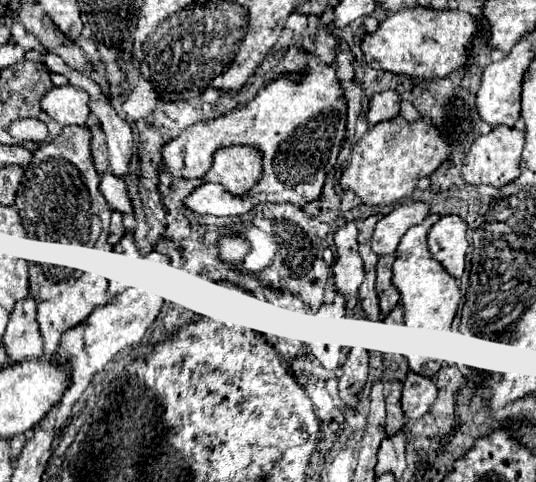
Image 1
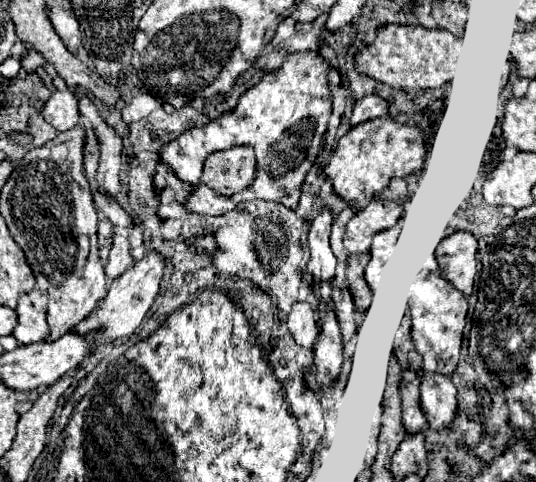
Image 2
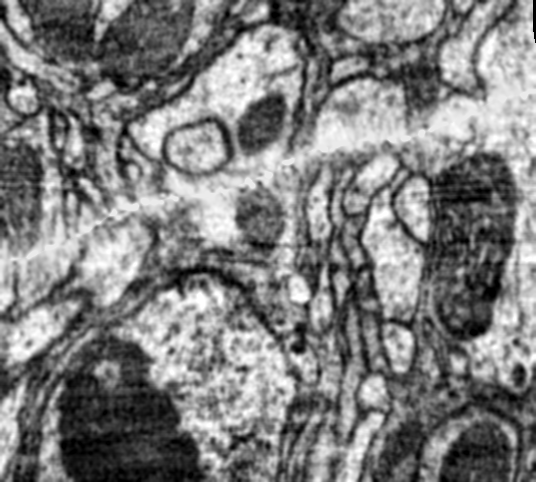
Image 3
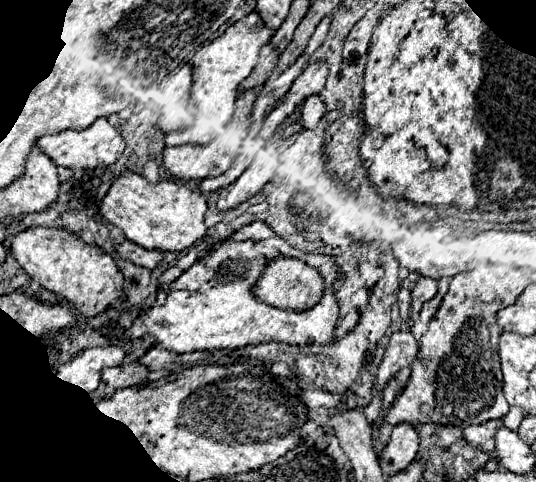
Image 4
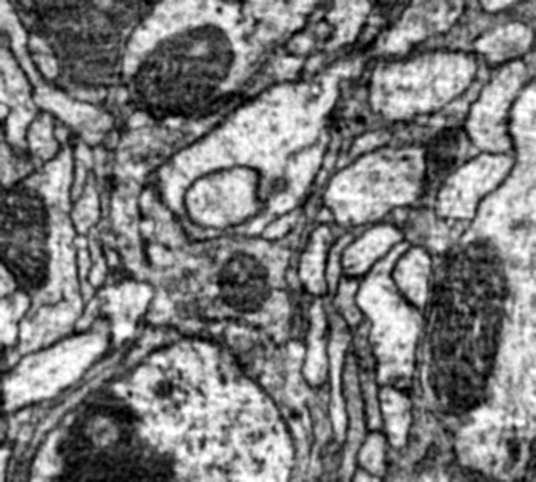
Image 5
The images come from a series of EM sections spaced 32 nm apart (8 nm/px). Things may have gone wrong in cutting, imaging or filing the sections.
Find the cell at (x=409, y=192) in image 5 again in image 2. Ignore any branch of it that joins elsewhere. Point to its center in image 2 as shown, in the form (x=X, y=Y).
(x=364, y=160)

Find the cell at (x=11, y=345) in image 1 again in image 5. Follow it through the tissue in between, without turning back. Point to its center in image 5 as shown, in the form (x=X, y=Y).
(x=4, y=316)

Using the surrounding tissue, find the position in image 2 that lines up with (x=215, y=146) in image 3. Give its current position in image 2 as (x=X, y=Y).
(x=249, y=168)

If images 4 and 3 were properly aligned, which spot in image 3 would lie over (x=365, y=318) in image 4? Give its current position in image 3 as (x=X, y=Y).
(x=117, y=159)

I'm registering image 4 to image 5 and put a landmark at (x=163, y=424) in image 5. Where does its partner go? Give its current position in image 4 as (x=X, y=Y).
(x=461, y=140)

